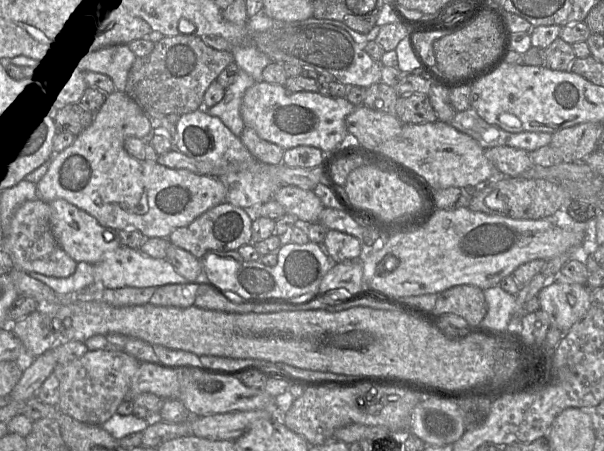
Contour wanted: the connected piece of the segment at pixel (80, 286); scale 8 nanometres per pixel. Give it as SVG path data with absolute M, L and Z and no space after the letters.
M78 262L75 272L66 278L55 278L35 272L28 272L29 276L50 287L59 295L84 291L96 284L95 268L87 262Z

